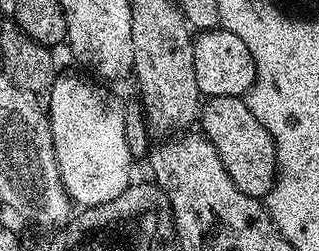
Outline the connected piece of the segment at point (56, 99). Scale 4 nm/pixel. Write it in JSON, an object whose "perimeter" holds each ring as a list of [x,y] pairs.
{"perimeter":[[[61,75],[47,94],[49,130],[61,182],[69,193],[70,202],[77,204],[78,201],[81,207],[107,203],[115,199],[115,195],[123,195],[125,188],[131,184],[131,158],[124,134],[126,110],[117,106],[116,99],[107,90],[89,81]]]}

